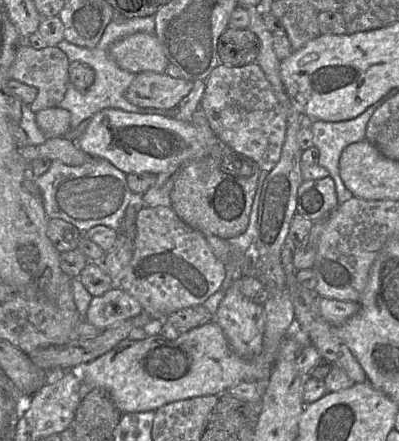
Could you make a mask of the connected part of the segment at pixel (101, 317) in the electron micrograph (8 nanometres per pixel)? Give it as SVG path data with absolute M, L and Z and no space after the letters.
M113 286L103 295L92 297L85 321L102 331L139 315L142 310L141 304L131 294Z

